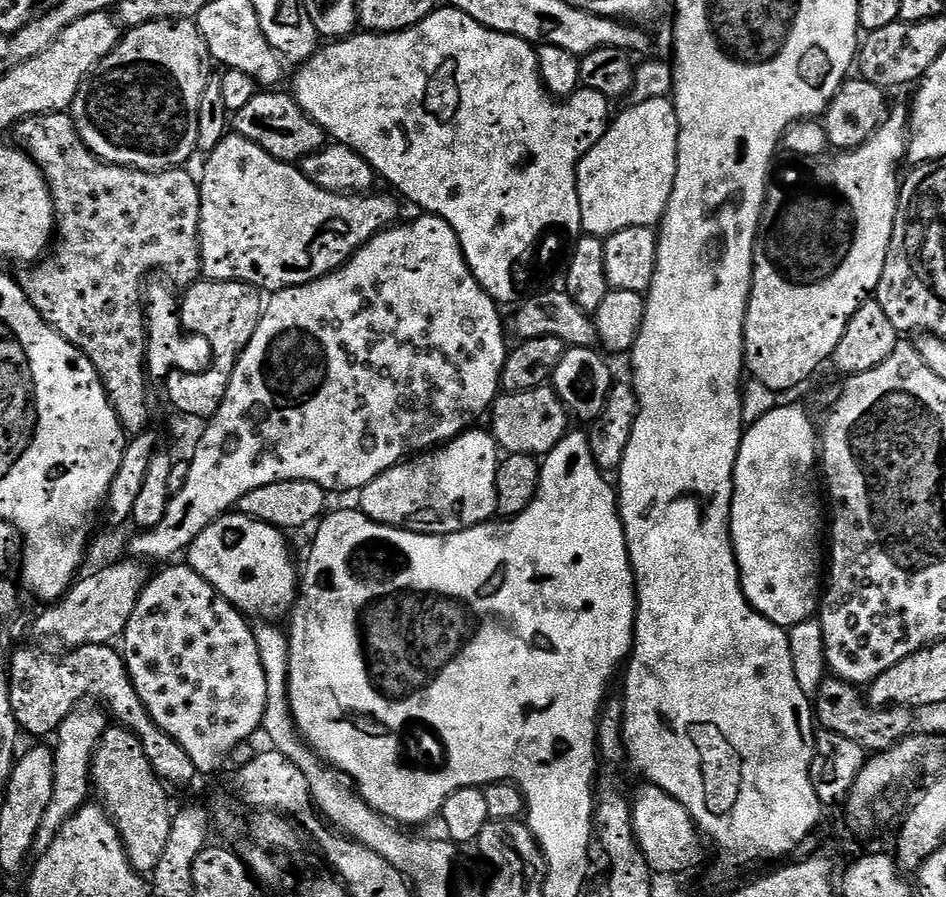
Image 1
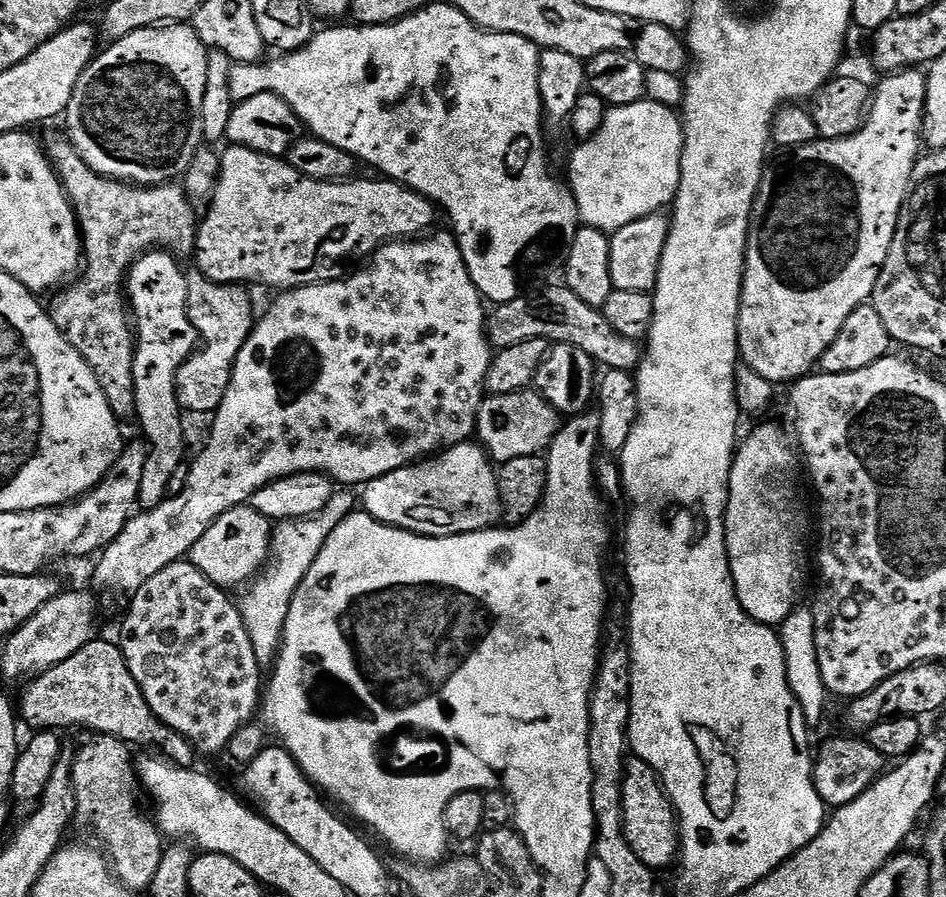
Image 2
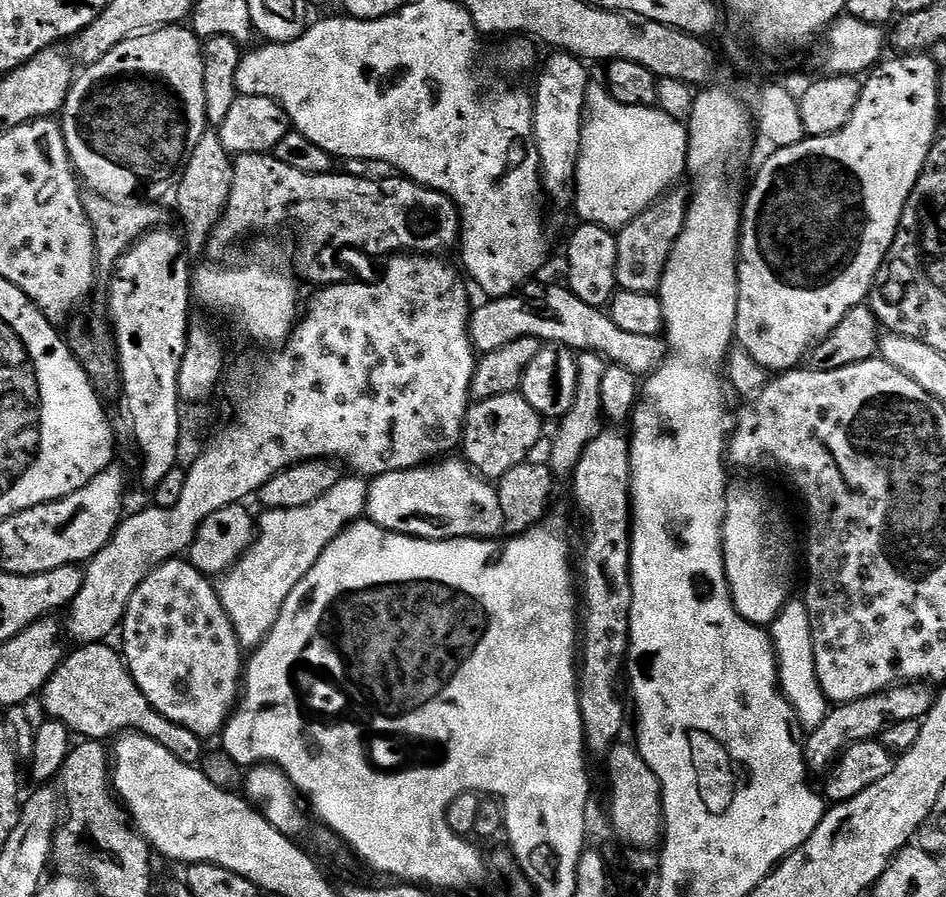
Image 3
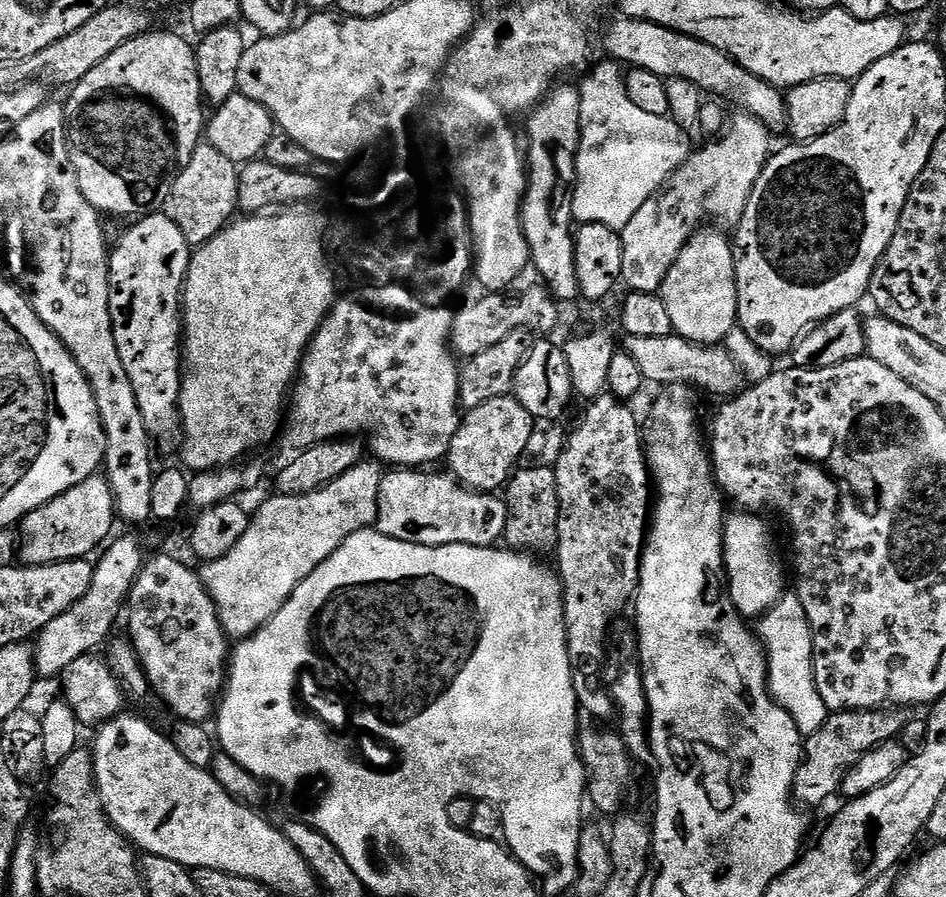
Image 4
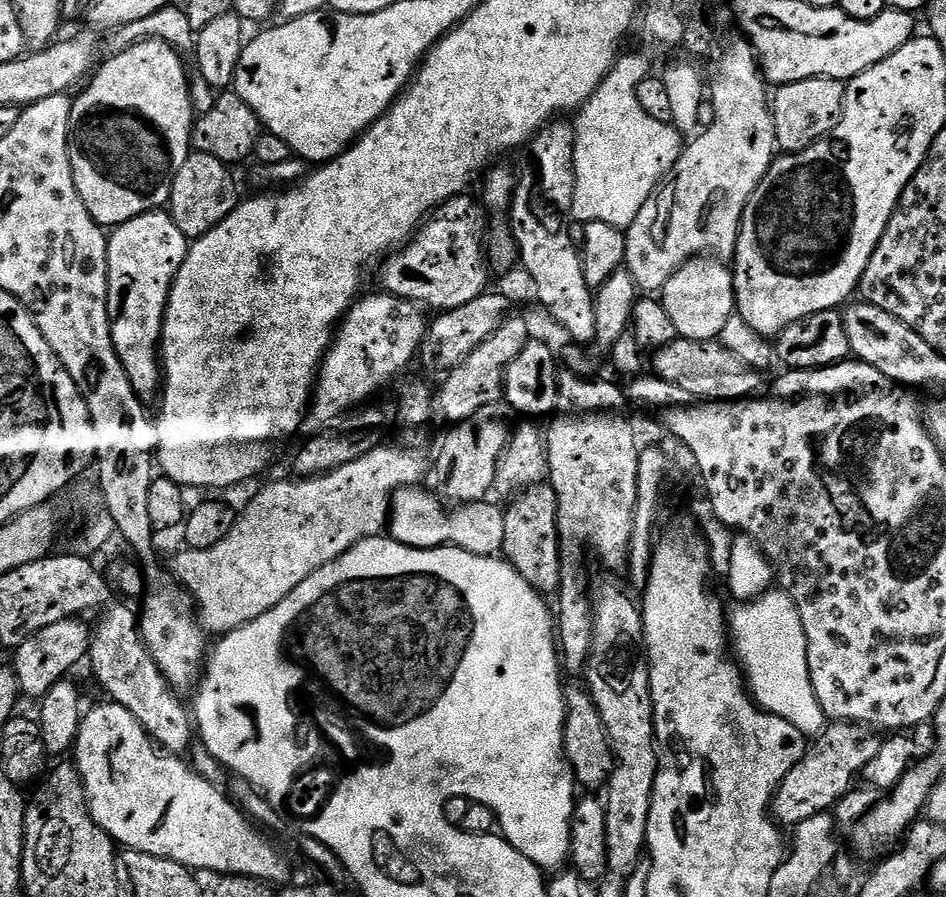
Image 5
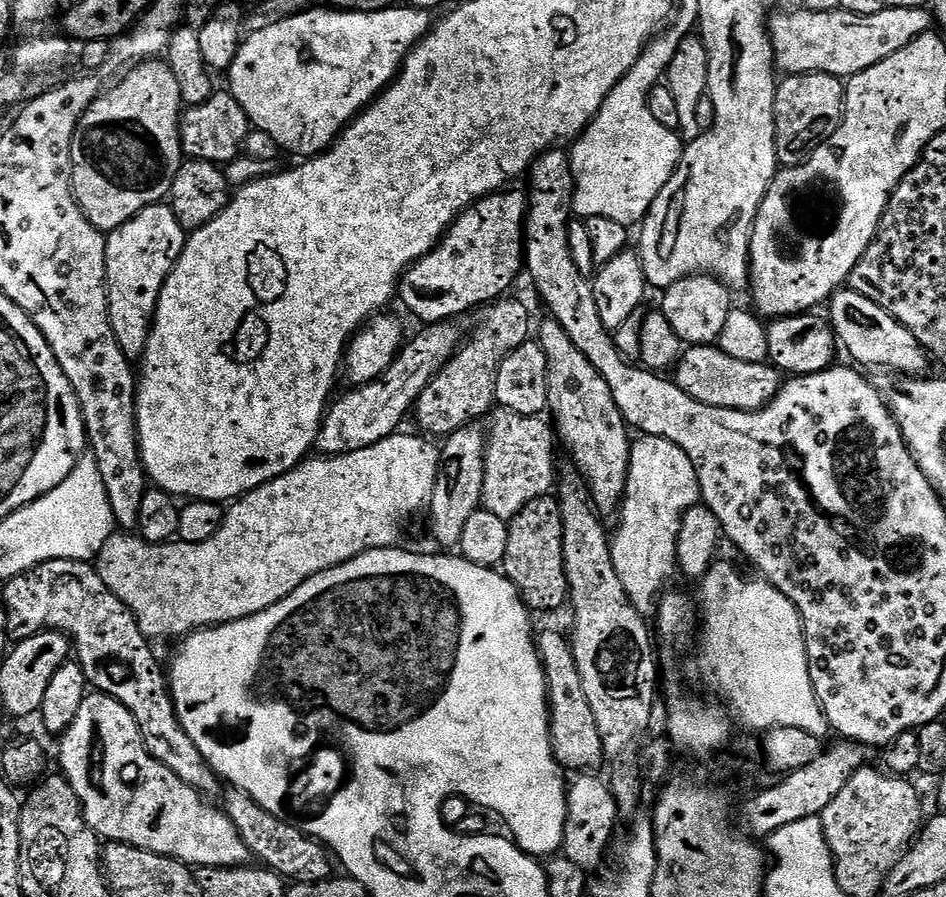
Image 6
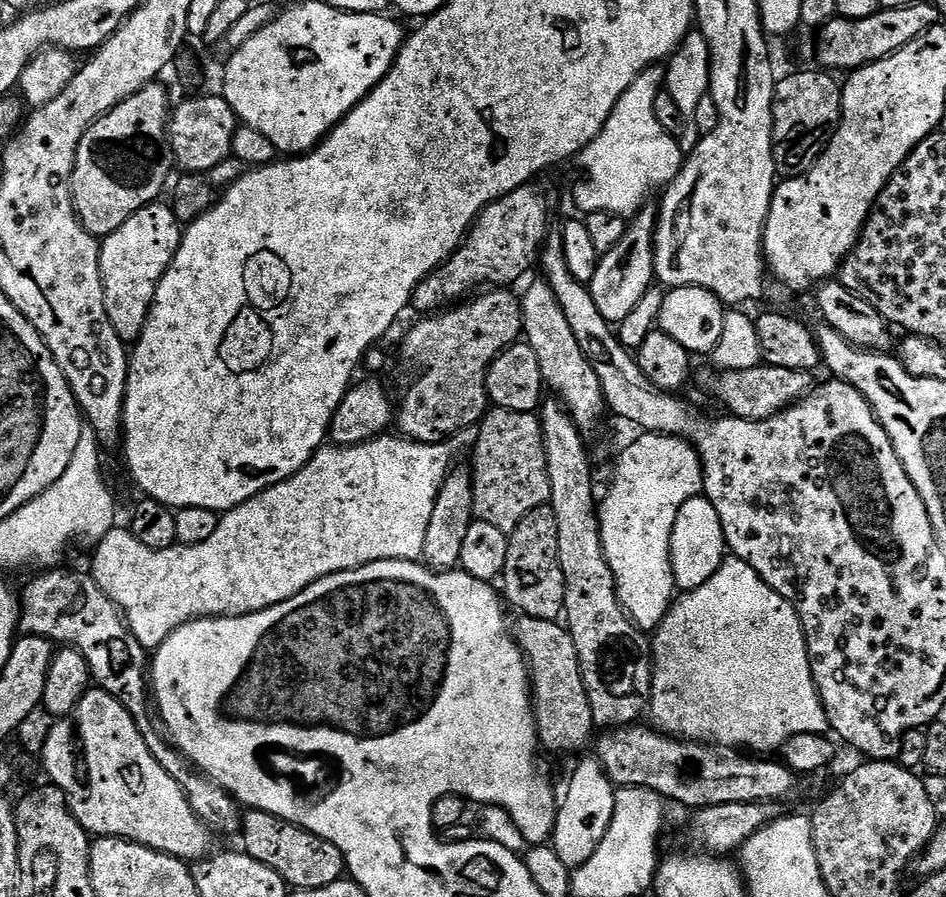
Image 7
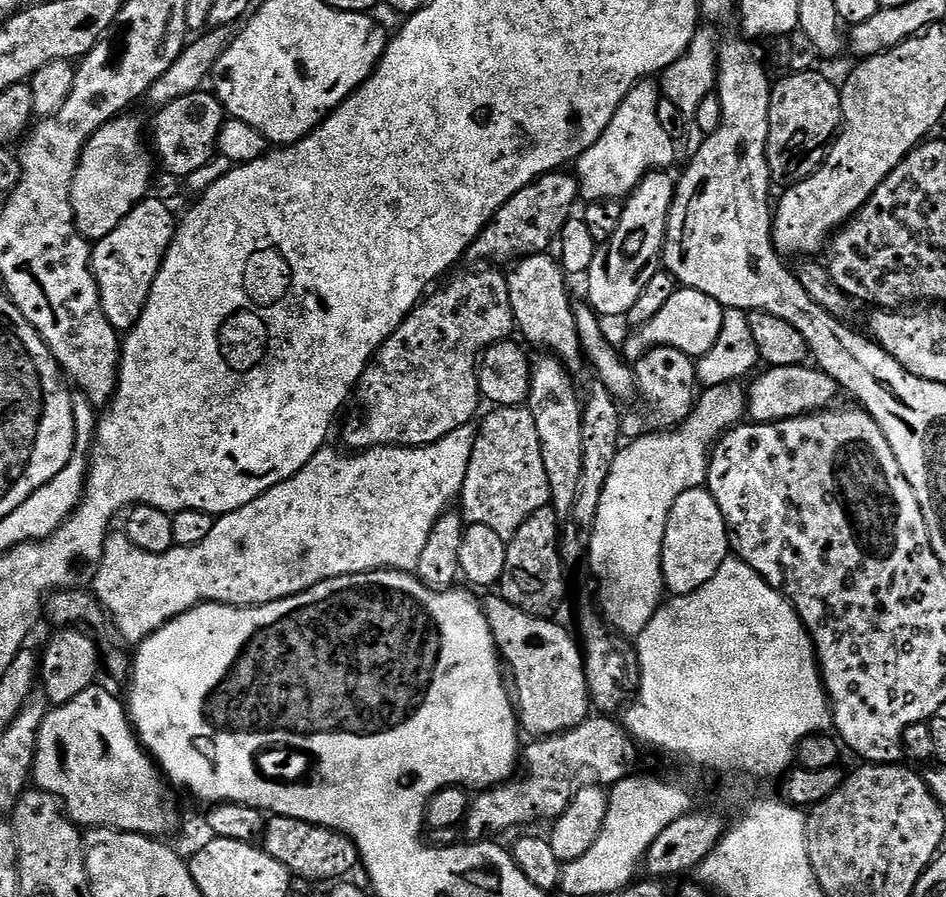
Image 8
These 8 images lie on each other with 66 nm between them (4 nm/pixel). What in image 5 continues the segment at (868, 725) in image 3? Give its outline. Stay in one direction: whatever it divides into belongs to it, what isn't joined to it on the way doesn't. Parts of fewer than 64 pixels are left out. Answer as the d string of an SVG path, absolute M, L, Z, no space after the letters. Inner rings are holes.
M849 720L829 723L819 736L805 747L804 757L782 778L772 797L770 815L781 826L795 826L815 816L831 813L837 802L852 791L854 781L878 754L885 737L867 724L851 724Z

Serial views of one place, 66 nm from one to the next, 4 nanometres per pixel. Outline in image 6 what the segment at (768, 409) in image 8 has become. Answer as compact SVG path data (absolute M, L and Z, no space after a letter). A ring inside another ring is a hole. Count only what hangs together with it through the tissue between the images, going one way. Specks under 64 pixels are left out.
M692 344L681 351L680 361L674 369L674 379L678 387L690 394L690 398L706 402L706 406L759 412L780 393L782 373L768 362L738 362L738 358L730 358L730 354L726 354L718 346Z

